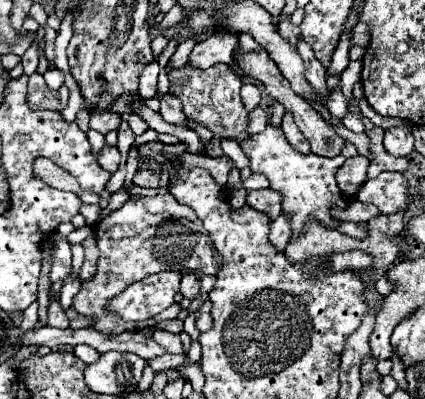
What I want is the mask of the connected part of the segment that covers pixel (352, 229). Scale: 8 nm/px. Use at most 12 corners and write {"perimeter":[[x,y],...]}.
{"perimeter":[[338,222],[338,232],[368,238],[368,232],[352,222]]}

